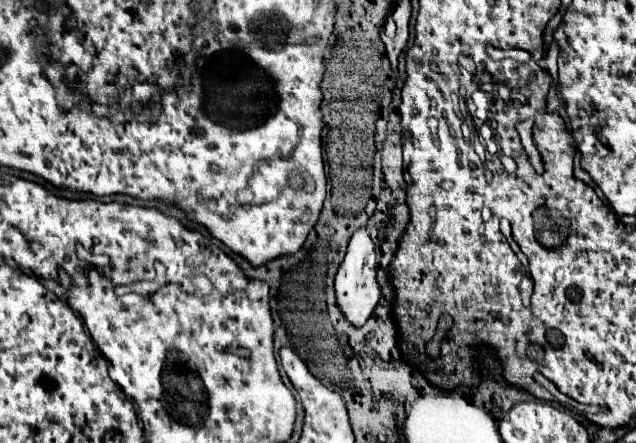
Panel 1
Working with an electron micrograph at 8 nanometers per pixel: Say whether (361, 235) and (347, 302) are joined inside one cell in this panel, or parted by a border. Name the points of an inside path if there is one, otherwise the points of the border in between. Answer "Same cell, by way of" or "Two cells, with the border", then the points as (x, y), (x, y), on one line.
Same cell, by way of (349, 300)

